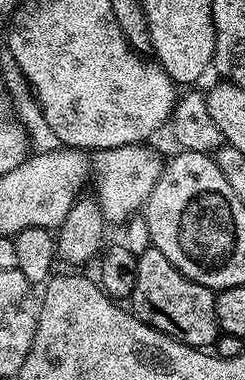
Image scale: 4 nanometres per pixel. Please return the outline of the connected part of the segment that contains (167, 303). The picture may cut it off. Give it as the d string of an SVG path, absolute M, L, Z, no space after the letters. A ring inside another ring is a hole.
M150 247L138 256L137 283L129 298L129 308L137 319L149 327L191 345L194 349L206 350L221 337L217 315L215 314L215 293L201 283L193 283L161 251Z

